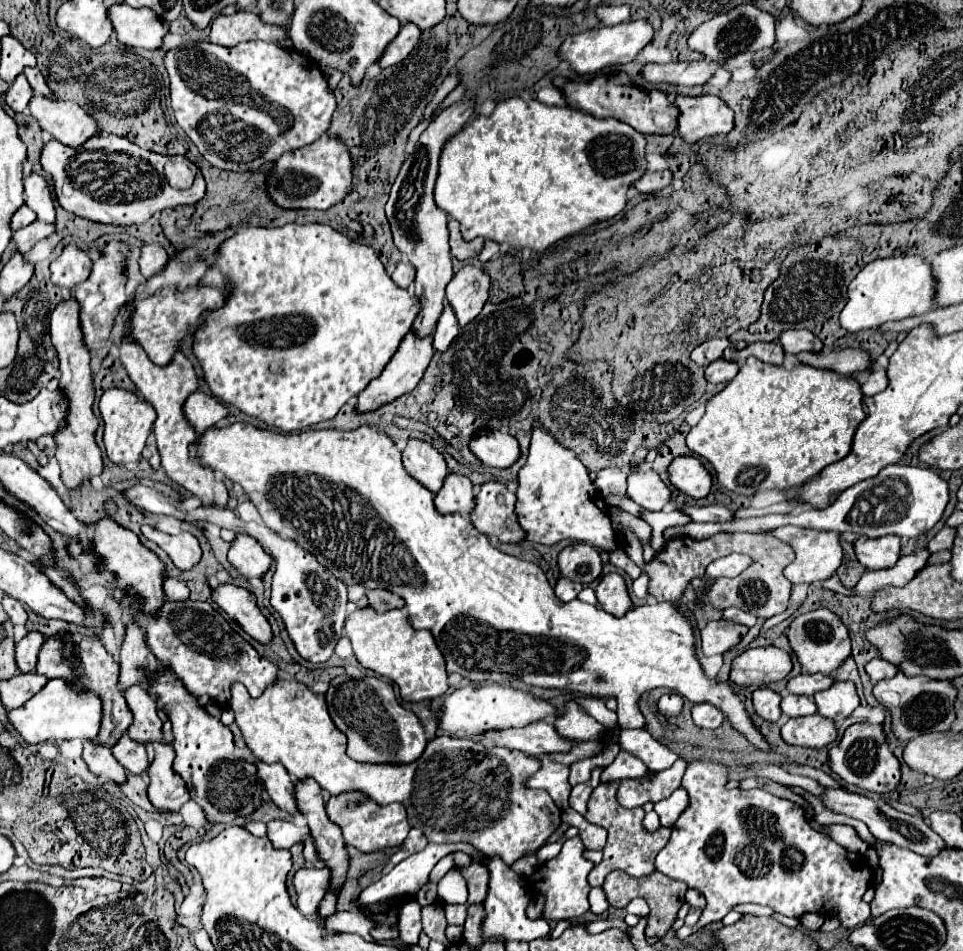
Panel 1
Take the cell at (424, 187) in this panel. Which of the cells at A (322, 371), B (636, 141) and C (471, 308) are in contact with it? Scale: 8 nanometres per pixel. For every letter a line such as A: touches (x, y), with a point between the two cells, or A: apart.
A: touches (420, 309)
B: touches (438, 169)
C: touches (445, 290)

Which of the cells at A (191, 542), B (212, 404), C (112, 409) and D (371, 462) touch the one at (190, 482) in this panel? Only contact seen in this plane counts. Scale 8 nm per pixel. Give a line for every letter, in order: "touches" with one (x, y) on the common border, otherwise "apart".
A: apart
B: touches (186, 415)
C: touches (152, 408)
D: touches (198, 460)

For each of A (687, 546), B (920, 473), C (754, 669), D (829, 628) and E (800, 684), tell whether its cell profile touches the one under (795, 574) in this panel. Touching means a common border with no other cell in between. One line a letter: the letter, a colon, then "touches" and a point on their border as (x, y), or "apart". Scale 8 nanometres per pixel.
A: touches (791, 562)
B: touches (807, 527)
C: apart
D: apart
E: apart

